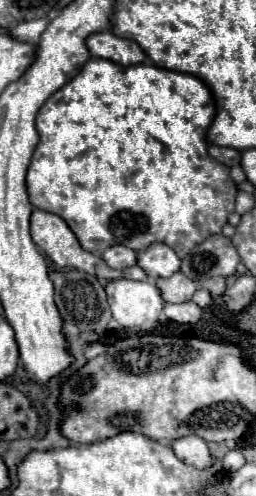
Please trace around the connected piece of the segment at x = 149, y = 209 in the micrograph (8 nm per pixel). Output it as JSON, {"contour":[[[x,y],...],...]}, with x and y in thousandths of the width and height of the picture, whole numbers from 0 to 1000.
{"contour":[[[359,115],[305,143],[305,151],[281,163],[266,163],[250,175],[234,175],[148,224],[141,260],[148,260],[156,284],[141,292],[125,329],[102,349],[109,401],[133,419],[195,425],[195,429],[242,438],[266,450],[266,458],[289,466],[289,474],[305,478],[313,494],[352,510],[391,514],[406,502],[422,502],[438,494],[484,494],[523,506],[555,506],[594,490],[648,490],[656,498],[680,498],[695,518],[727,518],[773,490],[789,490],[797,478],[867,466],[867,454],[883,450],[891,429],[914,425],[914,397],[930,389],[914,365],[898,361],[898,341],[813,317],[797,268],[813,264],[836,232],[844,232],[844,212],[836,212],[828,188],[758,151],[656,143],[656,139],[633,139],[609,131],[523,131],[523,135],[484,139],[477,131],[461,131],[445,123]]]}

